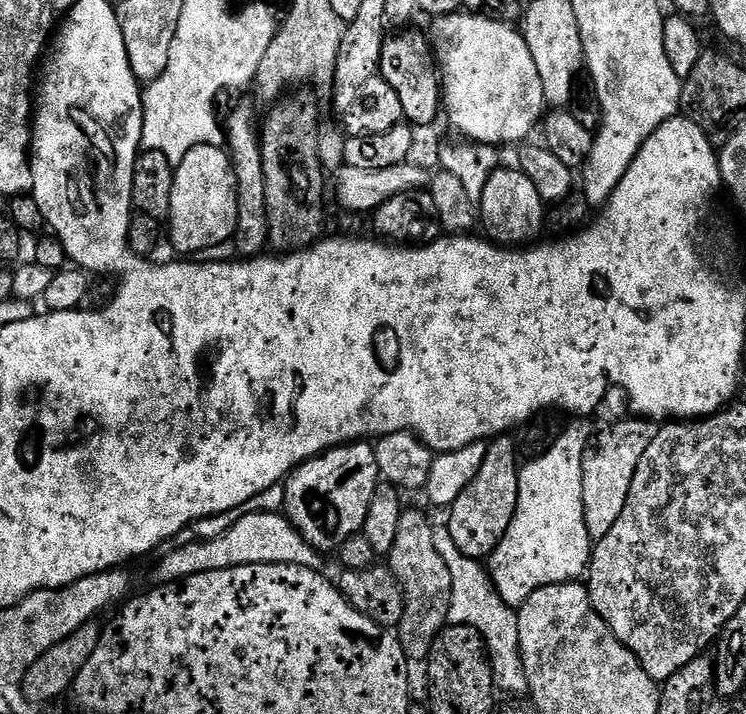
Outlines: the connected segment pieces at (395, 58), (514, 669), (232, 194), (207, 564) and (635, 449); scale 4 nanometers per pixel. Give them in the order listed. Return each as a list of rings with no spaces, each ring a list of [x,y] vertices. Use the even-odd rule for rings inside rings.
[[[397,31],[397,36],[389,35],[384,41],[379,75],[384,77],[402,102],[404,120],[409,125],[432,124],[436,115],[442,112],[442,69],[432,50],[431,39],[420,32]]]
[[[447,527],[436,528],[434,546],[438,546],[438,554],[442,554],[442,562],[446,562],[446,570],[450,570],[452,597],[450,598],[450,614],[448,624],[465,624],[478,634],[482,634],[484,645],[488,647],[488,661],[492,664],[492,683],[508,698],[524,698],[529,695],[528,679],[520,653],[518,638],[517,609],[512,608],[492,587],[492,577],[485,565],[478,560],[466,558],[458,546],[454,546],[454,538],[450,538]]]
[[[194,146],[186,158],[175,165],[176,177],[170,198],[166,236],[180,252],[197,254],[233,239],[239,218],[239,196],[236,193],[232,157],[221,146]]]
[[[280,512],[246,514],[245,517],[240,518],[237,525],[232,526],[221,537],[193,543],[184,544],[181,548],[176,548],[173,552],[168,552],[161,558],[160,565],[156,568],[155,583],[157,585],[167,586],[182,580],[189,580],[191,576],[197,576],[203,572],[226,570],[227,568],[237,568],[238,566],[254,566],[255,564],[293,564],[294,566],[315,569],[321,567],[321,553],[316,552],[314,546],[310,546],[310,542],[306,542],[306,538],[302,538],[302,534],[298,534],[298,530],[289,522],[287,515]]]
[[[631,418],[613,426],[609,432],[595,437],[594,447],[587,453],[584,462],[584,477],[582,478],[582,502],[586,530],[593,542],[606,538],[618,522],[618,514],[622,514],[622,506],[626,506],[626,498],[630,494],[630,486],[634,474],[638,470],[638,462],[642,462],[642,454],[646,446],[658,431],[655,423],[643,418]],[[596,444],[596,449],[595,448]],[[593,451],[593,452],[592,452]]]

